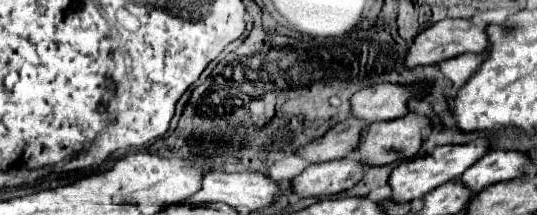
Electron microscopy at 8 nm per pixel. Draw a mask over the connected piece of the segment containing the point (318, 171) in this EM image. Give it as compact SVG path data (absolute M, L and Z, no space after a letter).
M349 157L325 163L313 163L293 179L293 187L299 195L305 197L337 195L355 187L355 183L359 183L365 177L369 167L371 165Z

